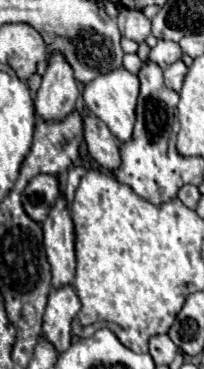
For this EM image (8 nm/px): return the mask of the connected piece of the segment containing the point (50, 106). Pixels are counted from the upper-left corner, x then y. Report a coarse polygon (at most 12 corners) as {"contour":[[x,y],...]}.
{"contour":[[60,52],[48,68],[34,106],[40,118],[60,120],[80,96],[72,66]]}

